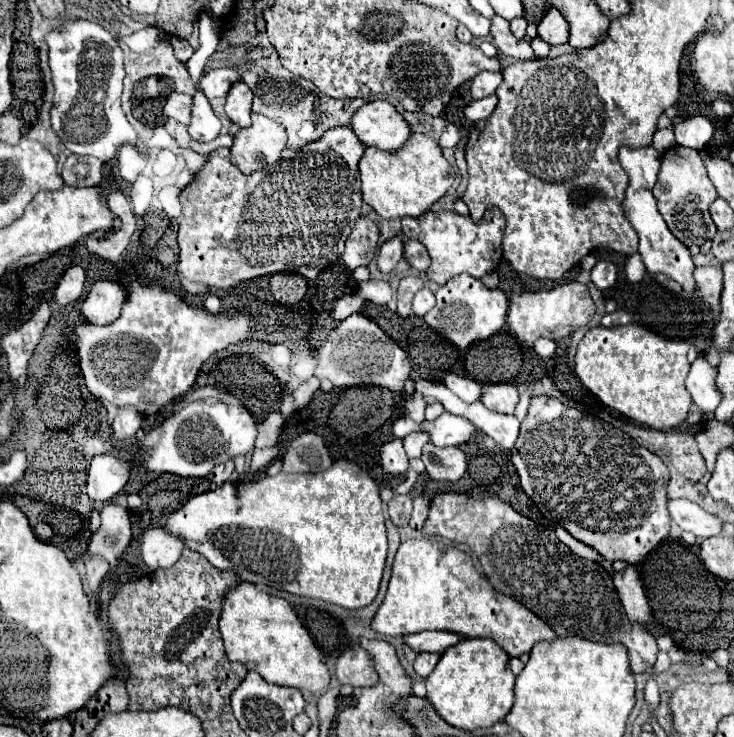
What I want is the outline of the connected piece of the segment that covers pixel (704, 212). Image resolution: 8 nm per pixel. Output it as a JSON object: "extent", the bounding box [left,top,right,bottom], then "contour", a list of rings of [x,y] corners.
{"extent":[654,146,718,246],"contour":[[[674,146],[662,155],[658,180],[654,186],[654,196],[658,200],[658,210],[664,216],[670,232],[684,244],[702,246],[706,240],[712,240],[716,236],[716,226],[710,218],[710,204],[718,198],[716,188],[712,186],[704,162],[700,154],[692,148]]]}

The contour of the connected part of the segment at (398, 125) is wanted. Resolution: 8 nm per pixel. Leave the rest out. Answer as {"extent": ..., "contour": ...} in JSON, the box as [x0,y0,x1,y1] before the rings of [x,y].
{"extent":[352,100,410,152],"contour":[[[386,100],[364,104],[352,116],[352,130],[364,146],[374,146],[384,152],[400,150],[410,138],[410,124]]]}

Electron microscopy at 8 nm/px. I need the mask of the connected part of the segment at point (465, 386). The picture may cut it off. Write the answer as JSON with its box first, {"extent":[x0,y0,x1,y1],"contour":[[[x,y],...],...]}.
{"extent":[442,372,480,402],"contour":[[[448,372],[442,382],[458,396],[462,398],[464,402],[478,402],[480,398],[480,384],[470,380],[470,378],[464,378],[464,376],[458,376],[458,374],[452,374]]]}

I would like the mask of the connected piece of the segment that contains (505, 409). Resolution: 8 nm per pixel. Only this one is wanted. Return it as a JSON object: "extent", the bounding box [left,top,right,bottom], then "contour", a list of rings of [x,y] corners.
{"extent":[480,384,518,414],"contour":[[[482,384],[480,402],[494,412],[514,414],[518,404],[518,390],[514,384]]]}

